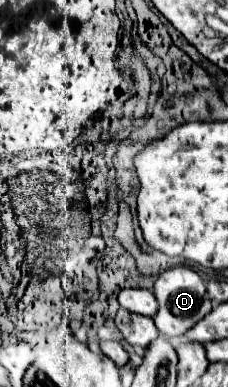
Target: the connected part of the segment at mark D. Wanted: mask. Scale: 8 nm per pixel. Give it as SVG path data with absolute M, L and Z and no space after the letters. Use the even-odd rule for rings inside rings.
M172 267L172 269L164 271L158 277L158 281L154 283L154 295L160 303L154 323L156 323L158 331L170 339L182 337L186 331L190 331L190 327L194 327L194 323L198 323L204 315L208 315L212 311L212 301L208 299L206 285L200 279L200 275L196 271L192 271L190 267Z

